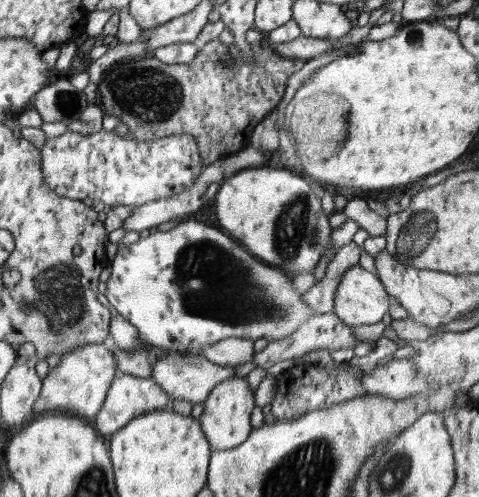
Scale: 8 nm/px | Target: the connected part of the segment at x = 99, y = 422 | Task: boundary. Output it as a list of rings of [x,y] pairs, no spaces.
[[[117,371],[101,409],[90,422],[103,437],[111,436],[123,426],[126,426],[135,416],[150,411],[171,408],[171,402],[172,400],[161,389],[161,386],[156,384],[152,378],[140,378]]]

